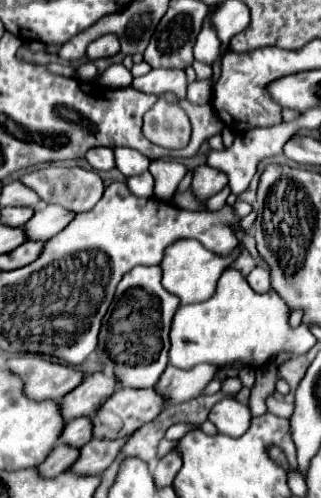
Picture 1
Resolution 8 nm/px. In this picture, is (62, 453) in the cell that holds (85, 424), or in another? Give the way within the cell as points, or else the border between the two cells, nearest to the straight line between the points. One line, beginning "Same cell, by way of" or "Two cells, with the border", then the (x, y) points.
Two cells, with the border (58, 443), (69, 443), (74, 447), (80, 447)

